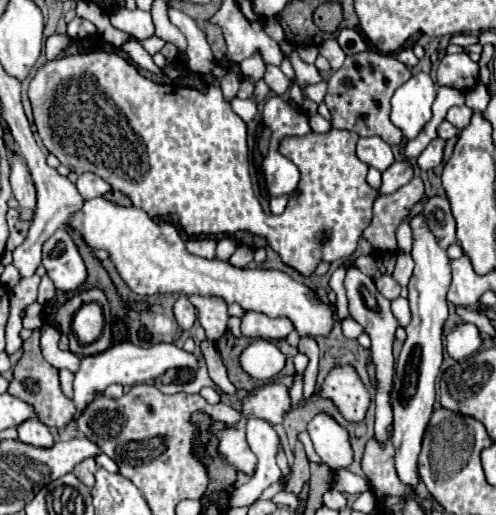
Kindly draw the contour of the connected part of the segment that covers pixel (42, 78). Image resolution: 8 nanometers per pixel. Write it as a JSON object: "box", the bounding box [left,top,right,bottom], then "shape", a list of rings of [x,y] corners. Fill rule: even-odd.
{"box":[29,52,377,276],"shape":[[[91,52],[91,54],[77,54],[77,56],[65,56],[65,58],[55,58],[45,62],[43,66],[37,68],[35,76],[31,78],[29,84],[29,100],[33,106],[33,116],[35,116],[35,126],[39,132],[39,138],[43,140],[45,148],[55,154],[61,164],[65,164],[69,170],[83,174],[83,172],[93,172],[97,176],[101,176],[103,180],[109,180],[109,184],[113,184],[113,190],[121,190],[123,194],[127,194],[133,200],[135,208],[145,210],[149,216],[159,218],[159,216],[173,216],[177,214],[181,228],[187,232],[189,236],[205,234],[208,236],[220,237],[224,235],[232,235],[237,230],[247,230],[253,234],[259,234],[263,238],[267,238],[269,246],[283,258],[283,262],[291,268],[295,268],[297,272],[301,272],[303,276],[309,276],[315,272],[317,264],[321,260],[327,262],[335,262],[335,260],[349,260],[349,256],[355,252],[357,248],[357,240],[361,238],[363,230],[369,226],[371,222],[371,214],[373,214],[373,200],[377,198],[377,190],[373,190],[365,176],[367,176],[367,164],[361,162],[355,156],[355,144],[359,140],[359,136],[355,132],[347,132],[347,130],[331,130],[327,134],[315,134],[311,132],[309,136],[303,138],[283,138],[281,140],[281,154],[289,156],[289,160],[293,160],[301,172],[301,184],[299,184],[299,196],[293,196],[285,208],[283,214],[279,216],[267,216],[259,204],[259,200],[253,194],[251,188],[251,178],[249,178],[249,160],[247,160],[247,124],[231,110],[229,102],[223,98],[223,92],[219,86],[209,86],[207,94],[193,90],[193,88],[183,88],[183,86],[163,86],[163,84],[155,84],[153,80],[141,76],[133,64],[129,64],[127,60],[123,60],[121,56],[113,54],[113,52]]]}

